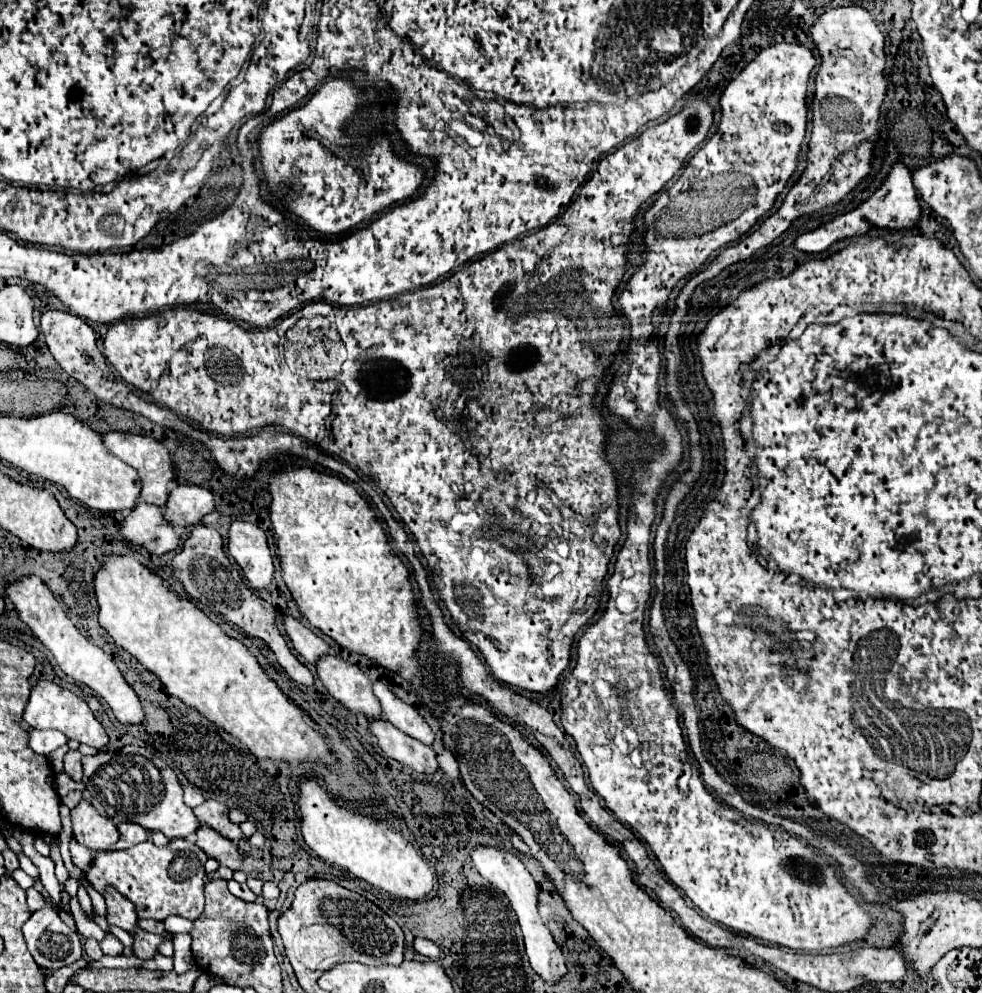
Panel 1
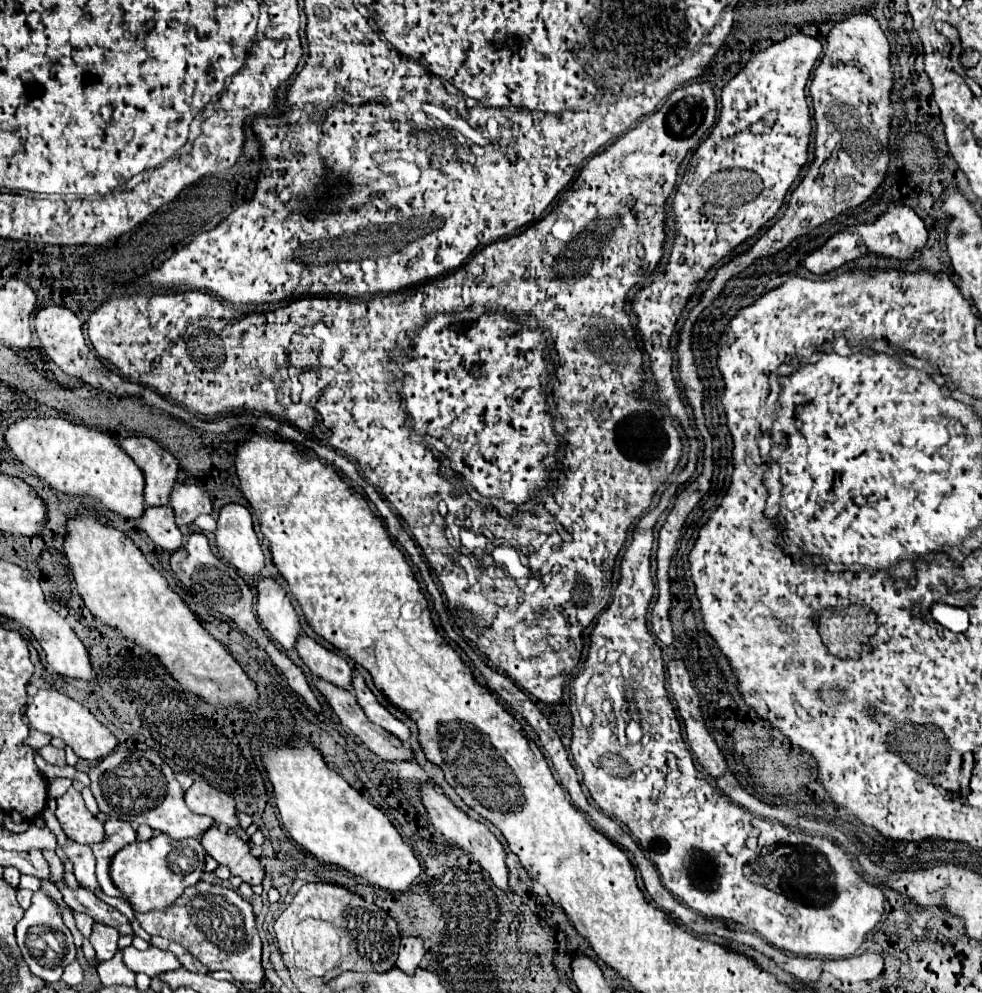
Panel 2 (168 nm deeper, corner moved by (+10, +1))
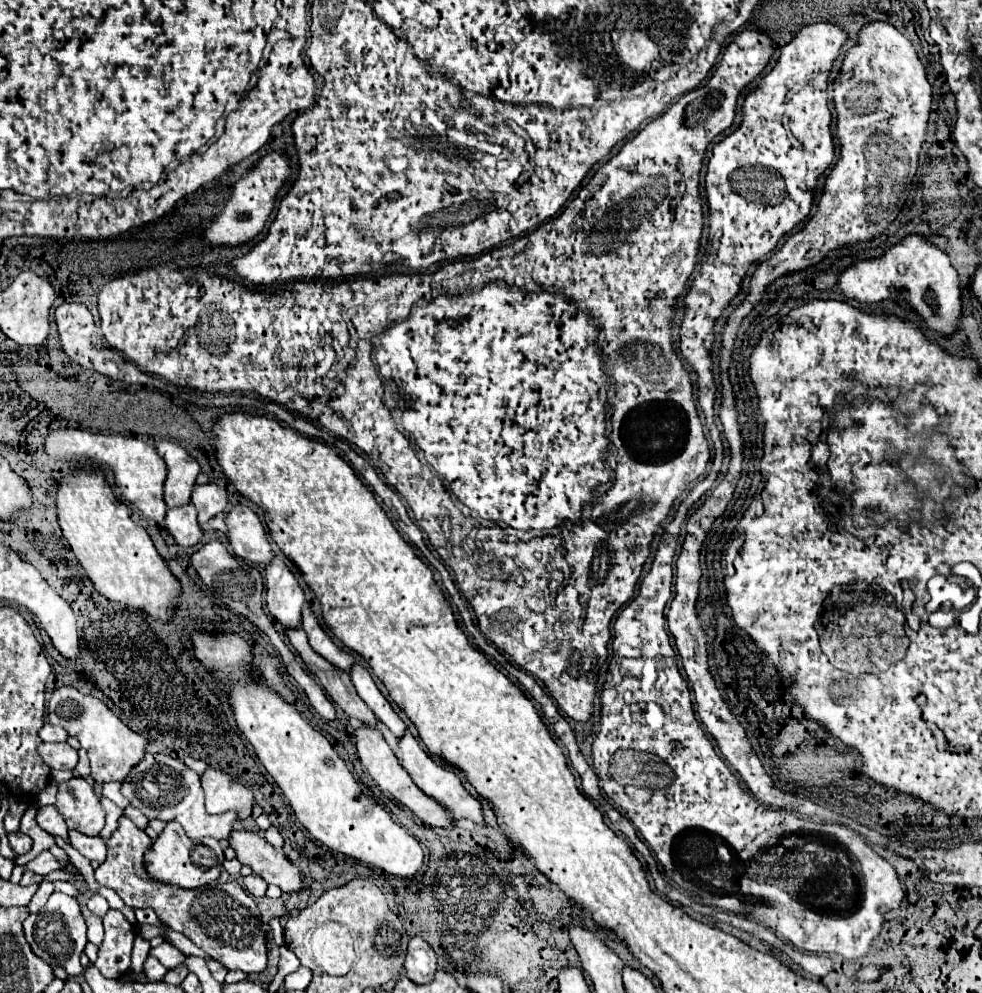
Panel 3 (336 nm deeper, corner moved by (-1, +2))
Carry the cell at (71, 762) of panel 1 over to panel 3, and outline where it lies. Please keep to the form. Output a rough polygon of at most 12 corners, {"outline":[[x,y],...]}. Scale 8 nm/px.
{"outline":[[41,743],[51,769],[73,771],[77,751],[69,743]]}

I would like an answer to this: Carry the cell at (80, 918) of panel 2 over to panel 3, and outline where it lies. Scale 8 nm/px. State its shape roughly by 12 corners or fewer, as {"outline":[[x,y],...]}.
{"outline":[[93,895],[87,907],[99,917],[109,911],[101,895]]}

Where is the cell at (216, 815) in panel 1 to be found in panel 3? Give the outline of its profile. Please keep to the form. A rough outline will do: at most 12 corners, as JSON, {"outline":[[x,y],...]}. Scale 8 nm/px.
{"outline":[[225,771],[201,777],[207,813],[251,817],[253,793]]}

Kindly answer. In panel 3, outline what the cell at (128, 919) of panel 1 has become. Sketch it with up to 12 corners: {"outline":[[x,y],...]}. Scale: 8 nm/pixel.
{"outline":[[69,831],[69,843],[89,861],[105,861],[101,837]]}

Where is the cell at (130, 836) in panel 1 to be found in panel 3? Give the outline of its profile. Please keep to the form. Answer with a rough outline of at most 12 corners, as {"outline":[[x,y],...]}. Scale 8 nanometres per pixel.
{"outline":[[127,817],[95,879],[247,975],[265,971],[255,899],[237,881],[193,891],[149,879]]}

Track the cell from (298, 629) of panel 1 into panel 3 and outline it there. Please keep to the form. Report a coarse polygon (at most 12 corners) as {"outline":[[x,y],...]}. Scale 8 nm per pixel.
{"outline":[[277,557],[265,567],[269,613],[299,627],[305,595]]}

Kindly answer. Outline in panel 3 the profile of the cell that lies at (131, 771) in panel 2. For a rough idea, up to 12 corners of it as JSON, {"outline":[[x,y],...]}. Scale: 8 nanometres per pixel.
{"outline":[[145,755],[121,793],[149,821],[229,839],[237,813],[209,815],[195,771]]}

